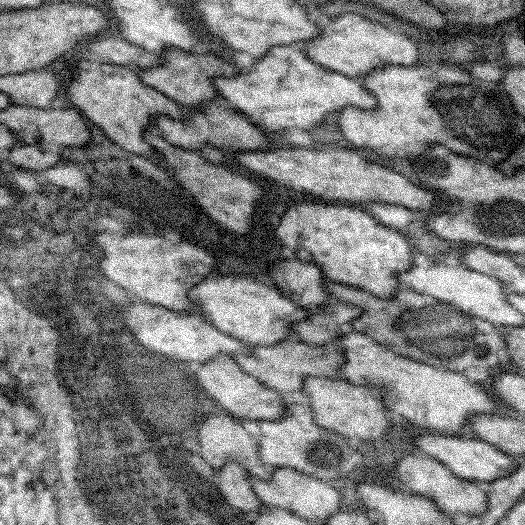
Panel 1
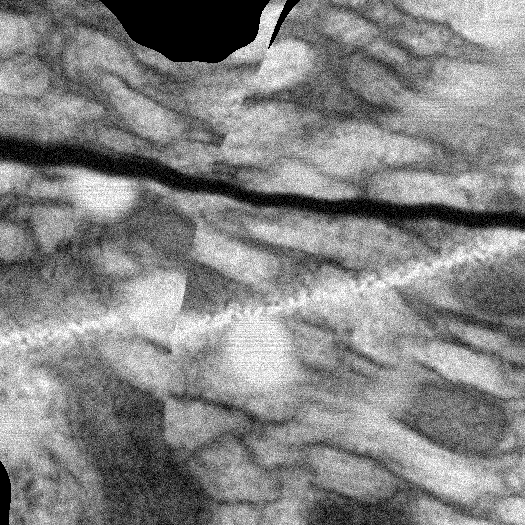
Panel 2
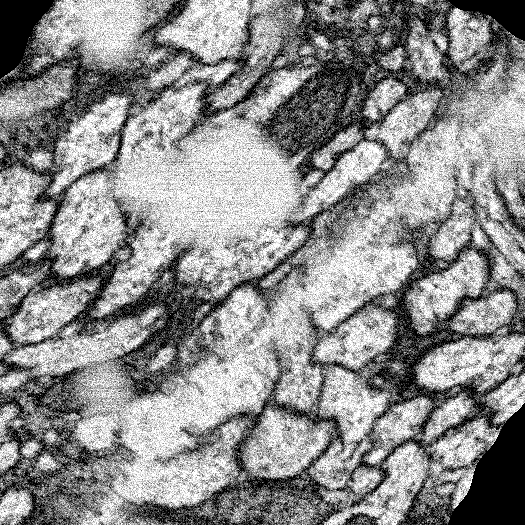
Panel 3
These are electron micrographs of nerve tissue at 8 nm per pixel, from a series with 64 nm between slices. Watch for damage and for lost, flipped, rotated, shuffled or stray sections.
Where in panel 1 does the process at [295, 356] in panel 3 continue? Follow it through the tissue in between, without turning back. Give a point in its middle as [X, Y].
[282, 366]

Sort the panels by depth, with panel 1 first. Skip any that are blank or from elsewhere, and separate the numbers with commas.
1, 2, 3

